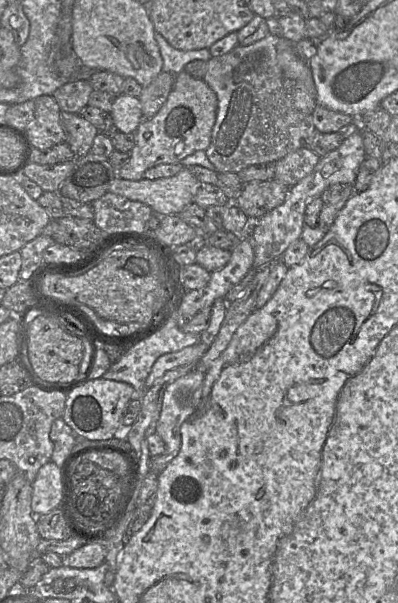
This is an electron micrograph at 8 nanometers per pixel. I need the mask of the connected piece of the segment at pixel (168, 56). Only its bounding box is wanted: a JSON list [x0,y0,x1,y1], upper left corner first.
[154,30,212,75]

